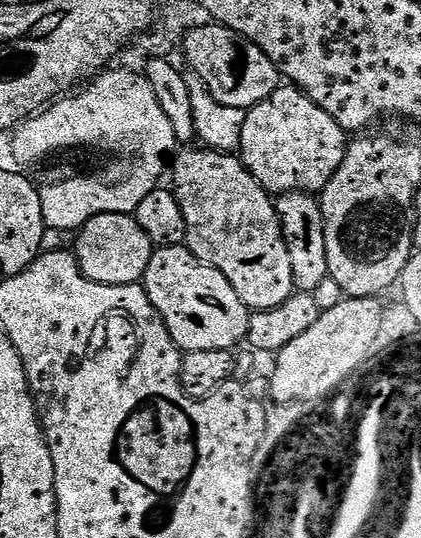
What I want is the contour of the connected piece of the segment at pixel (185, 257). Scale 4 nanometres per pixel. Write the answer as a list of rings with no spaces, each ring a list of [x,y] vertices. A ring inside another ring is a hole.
[[[187,246],[157,248],[152,261],[148,261],[144,286],[152,305],[166,323],[170,340],[183,352],[203,351],[204,349],[229,351],[237,348],[238,342],[241,344],[245,340],[252,311],[237,295],[236,289],[232,287],[224,273],[202,263]]]

